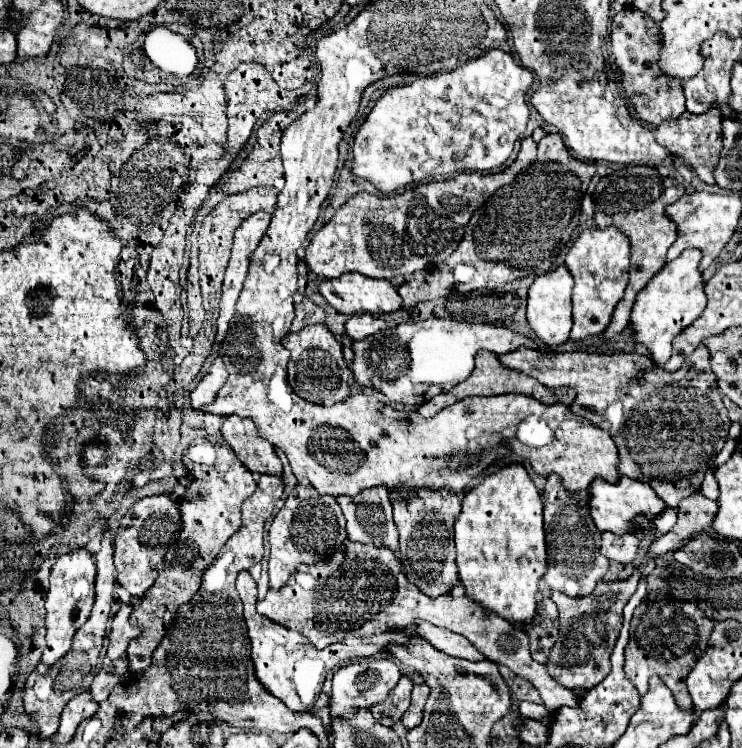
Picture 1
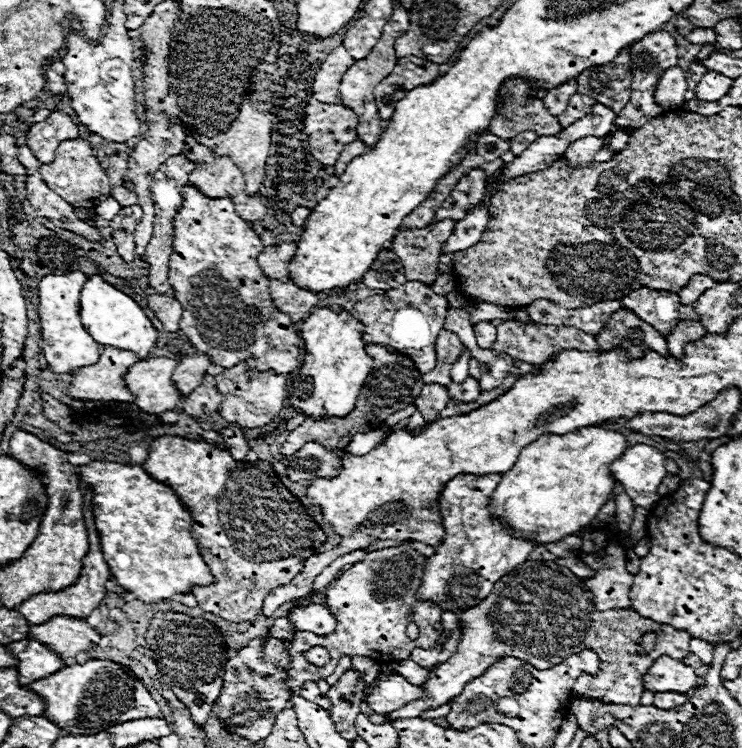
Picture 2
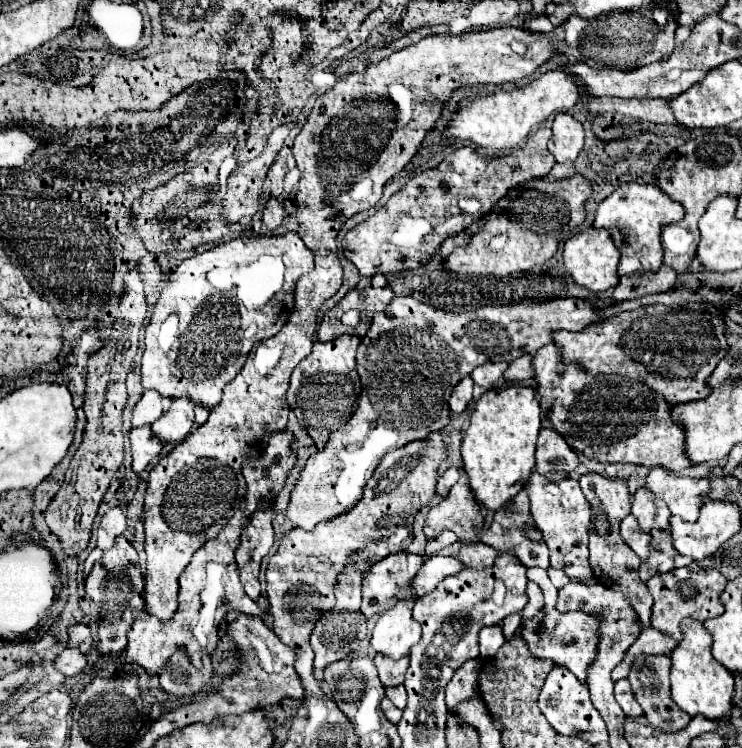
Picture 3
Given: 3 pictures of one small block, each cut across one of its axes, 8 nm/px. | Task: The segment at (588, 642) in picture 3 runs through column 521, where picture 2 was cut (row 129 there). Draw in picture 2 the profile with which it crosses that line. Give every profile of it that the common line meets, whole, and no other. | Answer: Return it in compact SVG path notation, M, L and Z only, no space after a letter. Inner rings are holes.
M658 30L658 32L652 32L650 36L644 36L644 40L640 40L638 44L632 44L630 46L630 56L632 56L632 84L630 84L630 102L624 106L624 110L620 112L620 116L616 118L616 126L628 126L630 130L634 128L640 128L642 124L646 124L648 120L660 116L660 108L658 104L654 102L654 90L656 90L656 84L658 84L658 76L676 66L678 62L678 52L676 52L676 42L674 38L664 32L664 30Z

